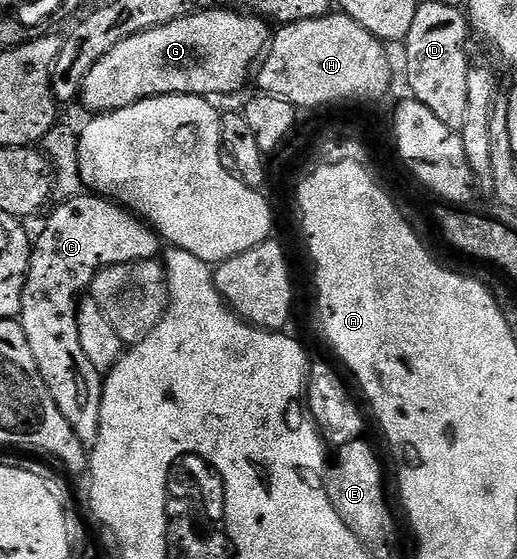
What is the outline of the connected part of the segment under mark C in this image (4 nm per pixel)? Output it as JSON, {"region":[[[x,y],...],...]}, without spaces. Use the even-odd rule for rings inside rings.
{"region":[[[79,194],[70,199],[63,199],[61,202],[55,203],[56,206],[50,212],[50,217],[46,220],[46,225],[42,228],[42,233],[36,236],[32,244],[30,253],[30,268],[26,272],[26,285],[22,291],[22,310],[20,313],[20,323],[24,334],[28,338],[28,346],[32,346],[32,358],[36,358],[36,366],[40,370],[40,378],[44,378],[44,386],[48,386],[48,394],[52,394],[52,402],[56,402],[56,406],[60,410],[60,414],[64,414],[64,418],[68,422],[68,426],[72,426],[72,430],[76,434],[76,438],[80,438],[80,442],[87,446],[92,446],[98,440],[100,434],[100,406],[102,405],[102,385],[104,383],[103,373],[97,372],[91,362],[88,362],[87,355],[84,354],[83,347],[80,346],[80,334],[77,328],[77,312],[80,297],[89,289],[94,275],[100,268],[107,267],[111,264],[132,264],[139,260],[153,260],[159,254],[158,244],[160,245],[160,237],[149,224],[143,222],[133,212],[122,207],[121,204],[104,196],[97,194]]]}

